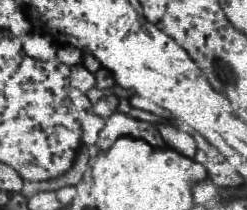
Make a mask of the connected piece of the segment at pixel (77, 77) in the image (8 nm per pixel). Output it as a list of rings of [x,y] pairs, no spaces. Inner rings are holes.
[[[73,65],[71,67],[71,87],[79,89],[81,93],[87,93],[89,89],[95,87],[95,75],[87,71],[83,65]]]

